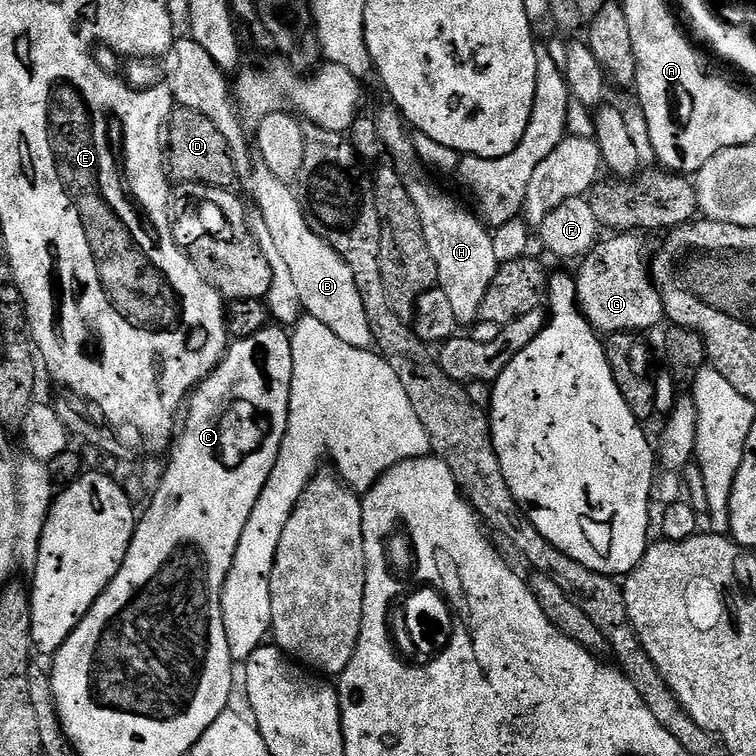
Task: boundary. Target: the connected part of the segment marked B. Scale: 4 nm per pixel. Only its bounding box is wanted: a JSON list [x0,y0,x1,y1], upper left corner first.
[251,162,374,349]

